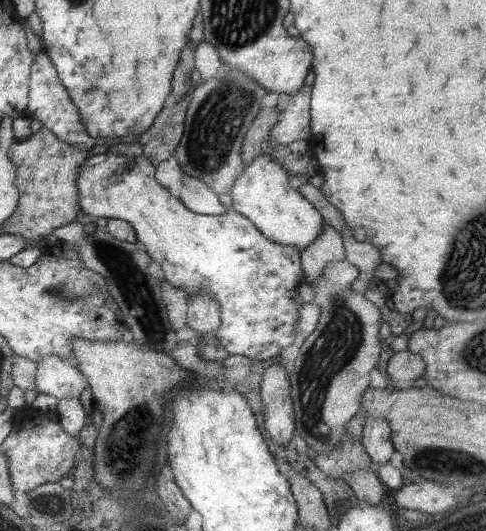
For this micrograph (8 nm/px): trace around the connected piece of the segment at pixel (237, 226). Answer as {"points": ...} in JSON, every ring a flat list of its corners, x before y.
{"points":[[91,154,79,170,76,185,79,189,81,210,90,216,120,219,133,226,137,241,145,245,148,255,163,269,167,281,183,290,189,299,195,292,209,292,209,298,217,300,220,306,221,326,214,334,214,342,230,356,243,356,247,360,271,361,280,358,281,352,298,342,296,319,302,305,296,301,297,287,303,282,301,250,269,240,255,227,253,222,233,209,221,215,193,213,183,202,173,197,156,180,156,166,142,156,127,154]]}

